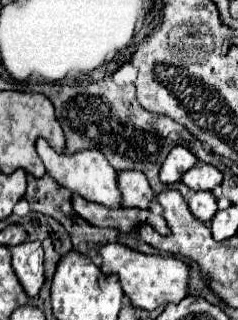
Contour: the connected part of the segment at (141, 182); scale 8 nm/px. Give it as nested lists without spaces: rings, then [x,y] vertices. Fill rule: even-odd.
[[[121,171],[117,173],[117,185],[121,191],[123,207],[139,207],[147,209],[149,201],[155,199],[151,187],[147,187],[147,179],[141,171]]]

